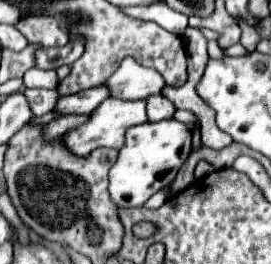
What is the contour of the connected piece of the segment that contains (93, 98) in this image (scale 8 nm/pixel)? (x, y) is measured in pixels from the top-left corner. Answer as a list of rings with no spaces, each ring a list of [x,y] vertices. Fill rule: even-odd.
[[[104,85],[100,87],[92,87],[92,89],[84,89],[76,95],[66,95],[60,97],[54,111],[62,117],[68,113],[76,113],[76,115],[88,115],[92,113],[92,109],[96,109],[96,105],[100,105],[100,101],[104,101],[108,97],[108,89],[104,89]]]

